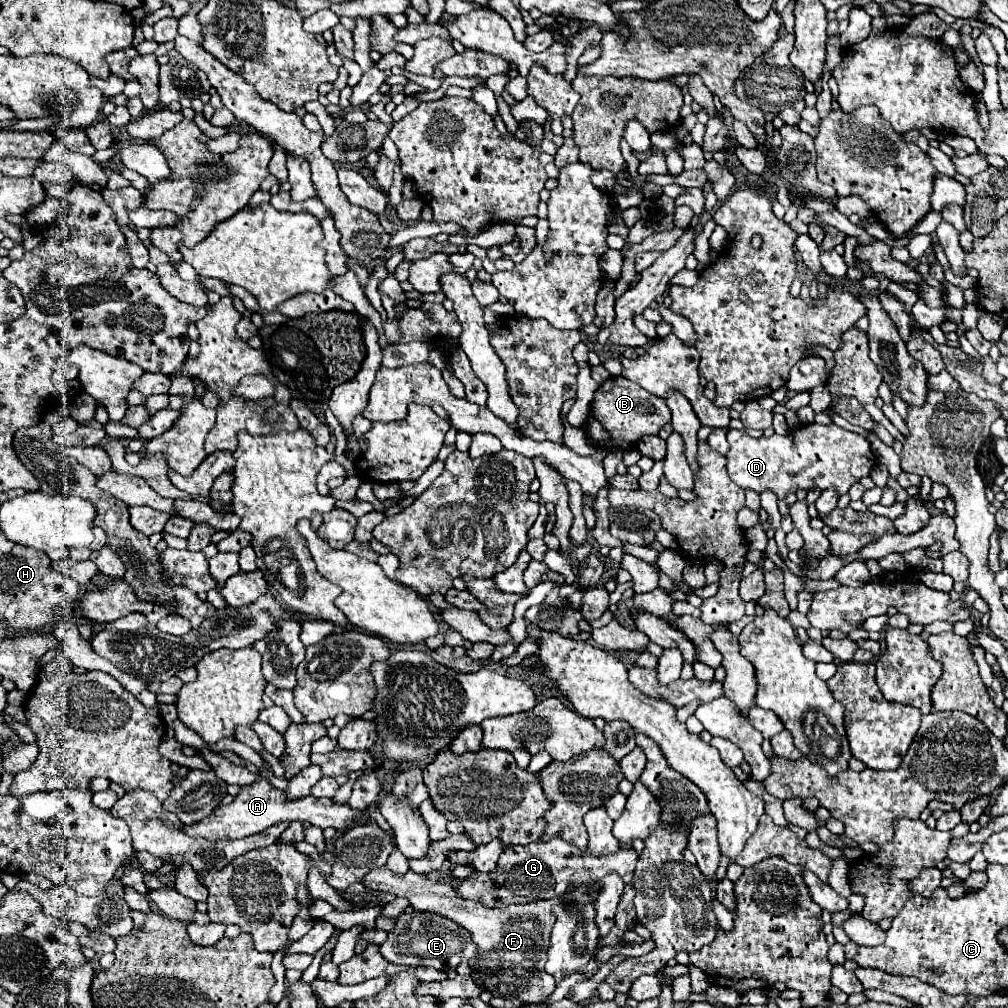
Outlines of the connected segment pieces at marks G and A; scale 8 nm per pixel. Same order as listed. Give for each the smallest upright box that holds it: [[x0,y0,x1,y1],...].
[[457,839,639,907],[185,775,363,839]]

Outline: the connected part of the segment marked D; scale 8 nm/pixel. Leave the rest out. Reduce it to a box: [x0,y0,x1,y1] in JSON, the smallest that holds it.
[727,423,877,499]

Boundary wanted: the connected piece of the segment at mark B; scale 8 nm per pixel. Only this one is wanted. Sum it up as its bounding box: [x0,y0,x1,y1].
[585,377,671,449]

